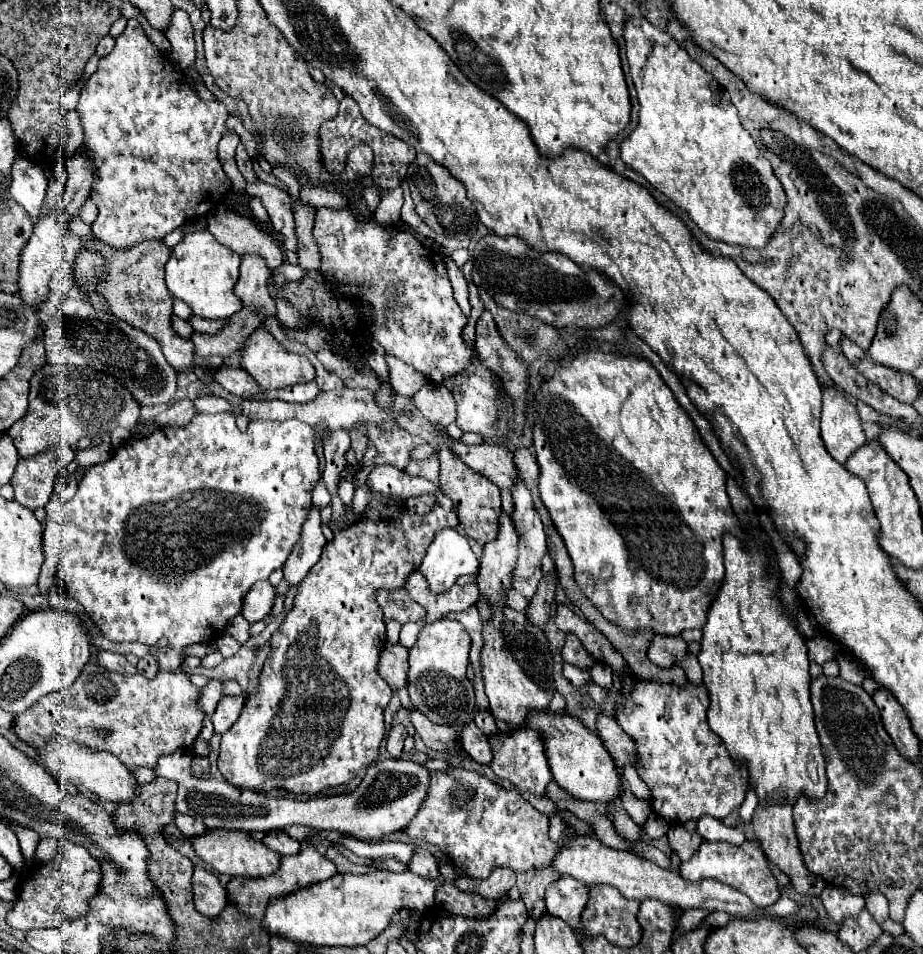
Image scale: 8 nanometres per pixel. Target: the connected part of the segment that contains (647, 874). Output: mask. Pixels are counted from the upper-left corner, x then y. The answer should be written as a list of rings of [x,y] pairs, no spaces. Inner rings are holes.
[[[553,814],[549,818],[549,838],[555,844],[559,844],[563,840],[563,844],[559,844],[555,858],[549,862],[549,868],[553,868],[561,876],[571,876],[571,878],[583,882],[585,886],[609,884],[609,886],[615,886],[625,898],[633,898],[633,900],[653,898],[653,900],[665,902],[669,906],[673,904],[673,906],[681,906],[681,908],[707,908],[711,912],[725,910],[735,916],[749,916],[751,912],[757,910],[757,906],[743,892],[739,892],[727,884],[721,884],[717,880],[687,882],[677,872],[663,870],[655,862],[637,858],[635,854],[629,854],[623,850],[609,848],[609,846],[601,844],[597,838],[579,836],[575,832],[569,832],[567,824],[557,814]]]

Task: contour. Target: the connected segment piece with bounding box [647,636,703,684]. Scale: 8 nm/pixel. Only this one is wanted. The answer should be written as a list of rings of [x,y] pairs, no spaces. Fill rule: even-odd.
[[[655,636],[647,650],[647,658],[661,668],[681,666],[687,672],[689,680],[695,684],[703,678],[697,658],[689,654],[687,642],[679,636]]]

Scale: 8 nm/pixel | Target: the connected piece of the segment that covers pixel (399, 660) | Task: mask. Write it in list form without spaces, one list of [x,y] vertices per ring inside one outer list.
[[[387,644],[381,650],[379,672],[393,690],[407,686],[407,656],[409,652],[401,644]]]

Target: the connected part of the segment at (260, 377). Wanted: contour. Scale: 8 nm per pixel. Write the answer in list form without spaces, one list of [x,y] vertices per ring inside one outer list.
[[[263,324],[247,336],[245,346],[243,346],[241,368],[247,370],[263,390],[279,390],[279,388],[293,386],[293,384],[305,384],[315,378],[313,364],[301,354],[287,352],[281,344],[277,344],[277,340],[267,332]]]

